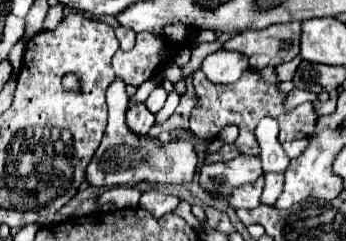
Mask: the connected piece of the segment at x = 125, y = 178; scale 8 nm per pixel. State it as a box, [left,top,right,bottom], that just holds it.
[86,78,198,186]

